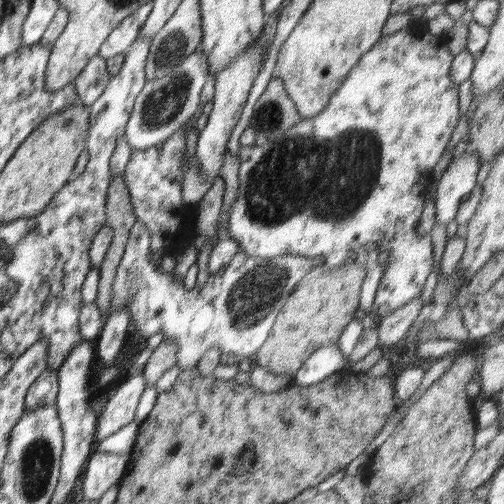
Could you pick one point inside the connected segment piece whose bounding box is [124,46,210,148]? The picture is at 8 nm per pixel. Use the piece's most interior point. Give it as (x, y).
(163, 105)

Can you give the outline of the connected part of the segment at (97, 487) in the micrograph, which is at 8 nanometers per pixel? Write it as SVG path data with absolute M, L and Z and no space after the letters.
M96 451L89 456L88 468L82 480L84 501L99 500L110 488L123 477L128 464L129 453L111 453Z

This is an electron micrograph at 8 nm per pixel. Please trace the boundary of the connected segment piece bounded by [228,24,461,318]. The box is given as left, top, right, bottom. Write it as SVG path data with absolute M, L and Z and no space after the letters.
M410 24L406 25L392 35L381 37L366 54L360 57L356 66L346 75L340 88L336 89L323 112L313 118L300 120L282 137L263 140L258 144L248 146L248 148L242 148L238 156L241 159L238 171L238 197L230 211L228 230L229 238L238 242L241 252L245 256L264 258L274 258L286 254L326 258L332 252L348 249L352 255L358 249L358 246L362 246L362 242L375 245L374 236L376 236L376 232L374 230L382 230L384 234L382 234L382 238L378 242L386 242L388 244L388 242L392 242L396 238L396 246L404 246L406 248L404 252L412 252L412 258L410 260L400 260L400 264L396 264L396 268L394 268L394 276L382 275L380 286L378 286L370 311L379 318L386 318L391 312L420 295L434 267L432 252L428 250L428 246L426 248L422 246L428 238L422 238L417 231L418 221L423 210L424 196L426 196L430 179L429 172L433 172L461 118L458 98L459 85L451 79L449 73L453 57L454 55L450 52L449 46L442 46L441 34L432 36L432 33L428 32L426 28L424 30L412 28L410 30Z

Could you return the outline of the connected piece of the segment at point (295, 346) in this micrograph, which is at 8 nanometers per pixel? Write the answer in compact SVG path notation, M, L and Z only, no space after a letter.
M351 260L346 261L338 267L330 268L326 264L313 268L296 286L292 296L276 315L272 330L264 341L264 344L257 350L256 364L267 368L272 374L287 374L294 376L300 370L304 361L317 349L333 342L337 342L342 331L350 321L355 318L355 312L359 308L359 291L361 284L367 275L365 265L357 264Z

